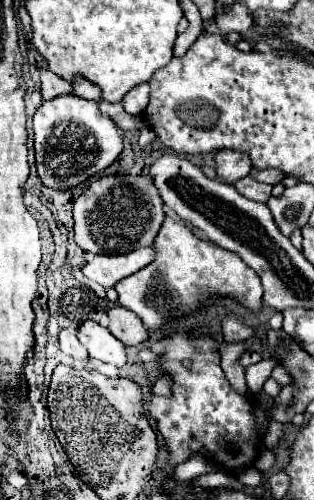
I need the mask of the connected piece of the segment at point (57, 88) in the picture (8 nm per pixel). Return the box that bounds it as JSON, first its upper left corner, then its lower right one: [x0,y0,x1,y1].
[40,68,74,100]

